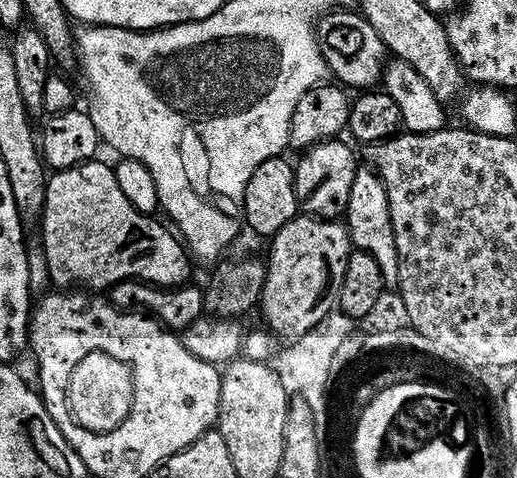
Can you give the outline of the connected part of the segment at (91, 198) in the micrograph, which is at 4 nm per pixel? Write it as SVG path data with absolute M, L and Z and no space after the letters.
M99 161L82 162L80 166L50 175L41 213L41 245L51 269L52 283L59 288L82 288L87 292L107 292L124 282L142 282L160 288L184 285L190 279L187 277L193 262L182 241L166 225L154 222L154 217L137 212L137 208L125 200L114 169Z

